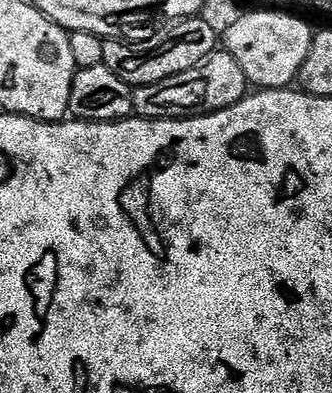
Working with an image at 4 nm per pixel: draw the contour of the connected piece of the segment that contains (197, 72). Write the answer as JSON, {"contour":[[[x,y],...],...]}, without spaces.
{"contour":[[[223,49],[213,51],[195,69],[175,73],[163,81],[133,88],[133,115],[138,119],[194,119],[227,109],[245,98],[251,84],[245,80],[239,61]]]}

